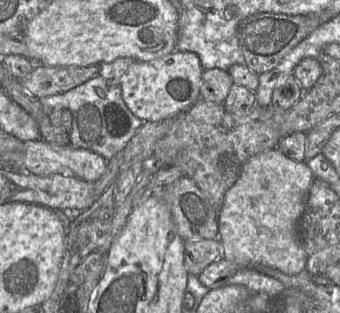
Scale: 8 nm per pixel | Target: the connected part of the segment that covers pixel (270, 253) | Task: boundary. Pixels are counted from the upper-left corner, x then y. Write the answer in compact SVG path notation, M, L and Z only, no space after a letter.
M278 148L252 156L243 165L234 185L226 192L217 212L218 240L222 244L223 259L234 263L239 269L270 267L290 276L305 270L307 254L299 236L299 222L314 179L306 162L288 158Z

